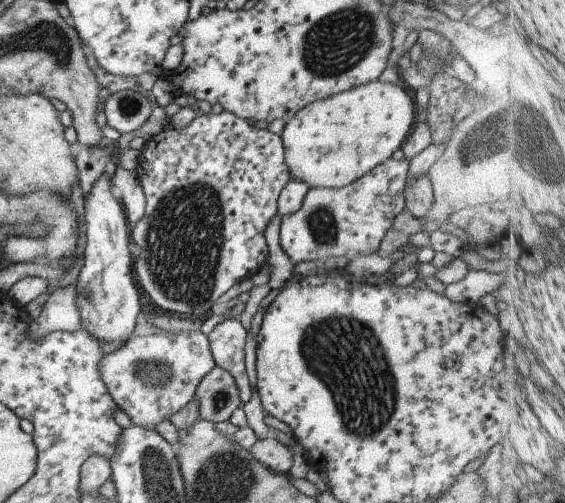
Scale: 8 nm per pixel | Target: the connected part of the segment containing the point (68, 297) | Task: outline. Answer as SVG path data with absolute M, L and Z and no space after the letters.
M75 284L57 288L49 294L40 316L35 319L32 325L33 332L27 336L33 340L39 340L45 334L53 331L67 330L79 332L82 328L79 308L77 308L77 296L79 288L75 290Z

